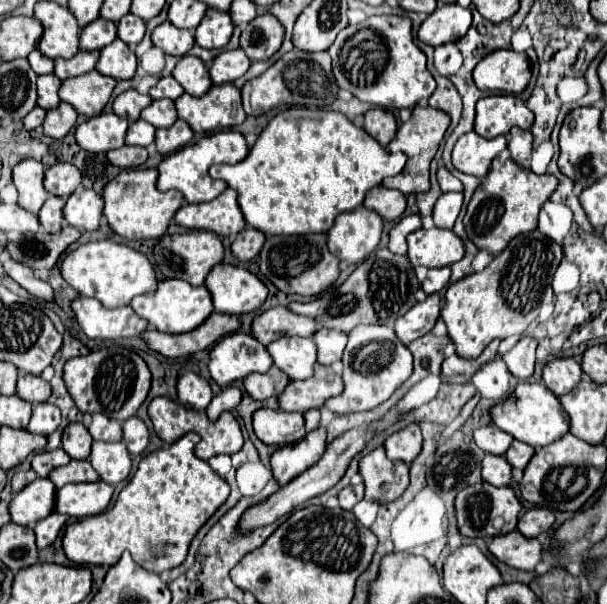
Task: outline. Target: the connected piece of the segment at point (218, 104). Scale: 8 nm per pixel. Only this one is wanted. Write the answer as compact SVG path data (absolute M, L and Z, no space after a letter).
M233 83L213 85L203 97L183 93L175 101L179 119L197 133L215 133L223 127L237 127L247 113L241 105L241 93Z

